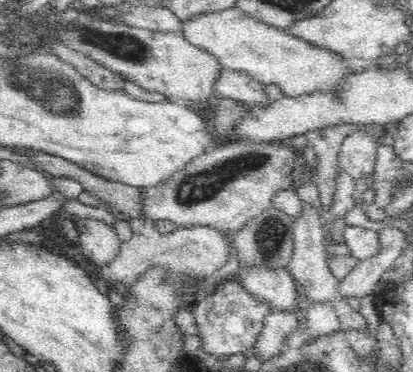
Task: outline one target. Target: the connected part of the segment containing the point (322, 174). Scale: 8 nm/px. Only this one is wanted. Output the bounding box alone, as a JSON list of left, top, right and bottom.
[304,123,369,214]

